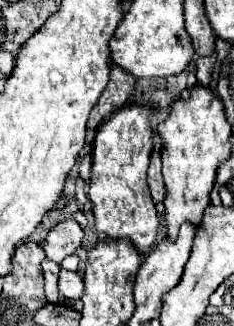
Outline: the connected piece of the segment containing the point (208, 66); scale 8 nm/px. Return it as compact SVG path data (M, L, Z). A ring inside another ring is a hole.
M213 52L213 54L209 54L209 56L199 56L199 58L195 60L195 66L197 66L197 82L199 82L199 84L209 86L215 64L217 64L217 52Z

